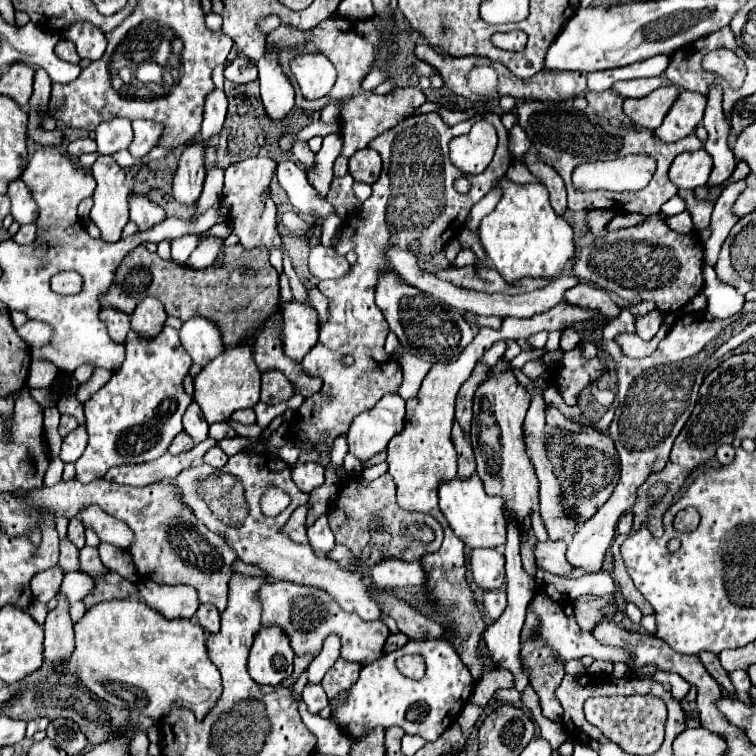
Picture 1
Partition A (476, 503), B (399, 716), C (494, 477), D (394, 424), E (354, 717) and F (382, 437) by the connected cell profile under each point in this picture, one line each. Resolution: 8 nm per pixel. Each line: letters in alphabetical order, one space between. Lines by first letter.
A
B E
C
D F

